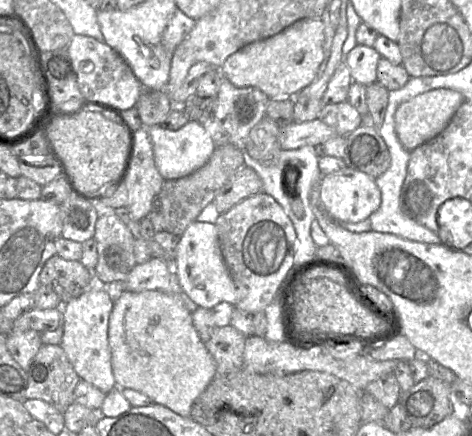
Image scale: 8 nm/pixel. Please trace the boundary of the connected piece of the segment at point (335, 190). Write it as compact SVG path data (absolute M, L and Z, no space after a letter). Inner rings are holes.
M345 167L320 179L320 198L328 213L340 222L357 223L369 219L381 204L381 191L371 176Z

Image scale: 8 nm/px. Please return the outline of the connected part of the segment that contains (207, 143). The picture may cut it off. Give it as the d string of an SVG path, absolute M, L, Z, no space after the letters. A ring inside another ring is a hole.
M189 121L176 131L161 125L146 128L153 147L155 165L164 180L179 179L197 171L207 163L217 148L200 122Z

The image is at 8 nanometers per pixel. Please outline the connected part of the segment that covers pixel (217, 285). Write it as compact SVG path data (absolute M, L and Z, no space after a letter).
M194 221L186 228L172 260L172 269L181 292L198 307L212 309L221 302L236 305L237 290L222 256L215 224Z

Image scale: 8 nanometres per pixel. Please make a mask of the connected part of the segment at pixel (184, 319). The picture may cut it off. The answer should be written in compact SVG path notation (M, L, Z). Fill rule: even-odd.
M118 292L109 317L108 341L117 386L106 394L100 408L106 417L120 416L132 408L120 389L128 388L191 418L194 402L217 375L215 360L194 327L181 292Z

